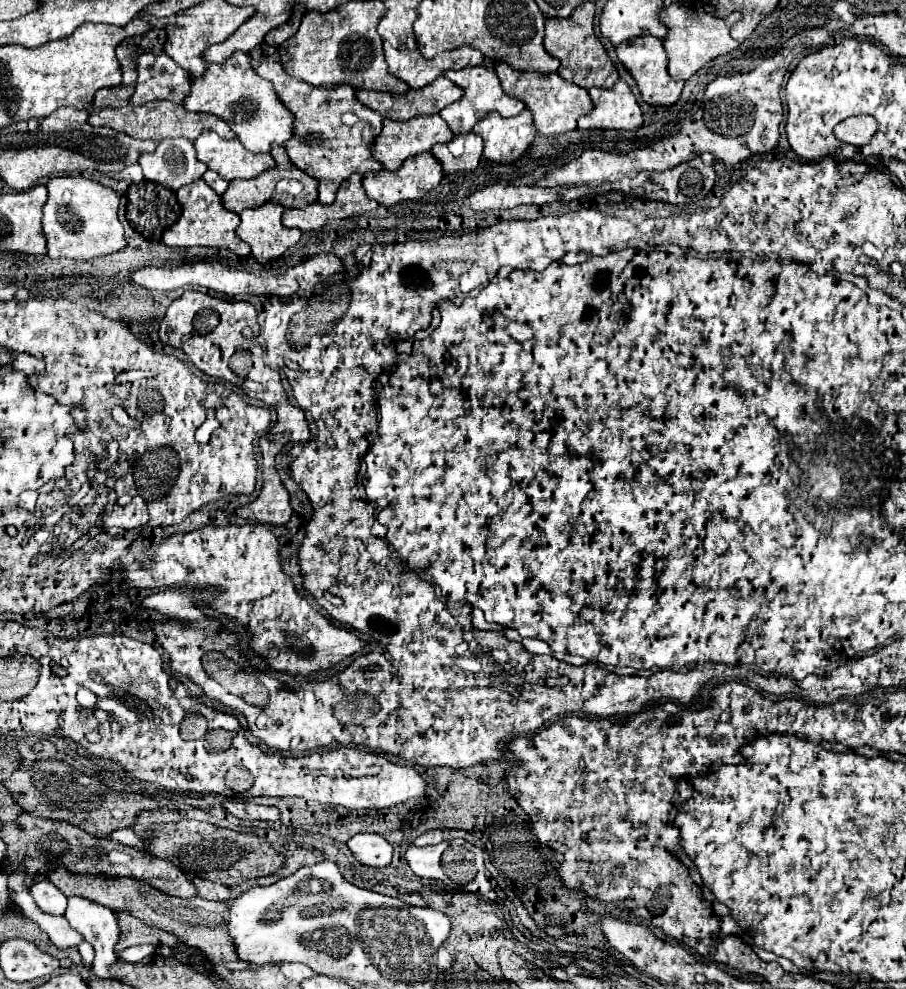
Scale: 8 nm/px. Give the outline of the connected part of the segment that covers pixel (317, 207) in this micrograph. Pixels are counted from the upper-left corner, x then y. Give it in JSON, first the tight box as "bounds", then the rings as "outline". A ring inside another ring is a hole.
{"bounds":[283,201,331,231],"outline":[[[315,201],[305,209],[285,209],[283,223],[289,227],[297,227],[301,231],[313,231],[329,225],[331,221],[325,219],[325,205]]]}

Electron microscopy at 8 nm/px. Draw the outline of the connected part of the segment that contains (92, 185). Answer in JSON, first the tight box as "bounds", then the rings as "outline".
{"bounds":[43,177,125,261],"outline":[[[53,177],[47,181],[47,189],[49,199],[43,207],[43,231],[47,235],[49,257],[87,261],[125,247],[123,225],[117,219],[119,197],[111,187],[85,177]]]}

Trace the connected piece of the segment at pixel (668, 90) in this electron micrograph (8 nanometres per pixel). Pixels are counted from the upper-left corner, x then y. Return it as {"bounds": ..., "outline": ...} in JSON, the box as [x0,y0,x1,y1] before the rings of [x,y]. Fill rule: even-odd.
{"bounds":[617,35,683,107],"outline":[[[649,35],[637,37],[637,39],[633,39],[633,43],[619,45],[617,53],[619,53],[623,65],[627,67],[627,71],[631,73],[631,77],[637,81],[639,93],[641,93],[645,103],[669,107],[679,99],[681,89],[683,89],[683,81],[675,81],[675,79],[669,77],[669,73],[667,73],[667,55],[665,55],[661,39],[649,37]]]}

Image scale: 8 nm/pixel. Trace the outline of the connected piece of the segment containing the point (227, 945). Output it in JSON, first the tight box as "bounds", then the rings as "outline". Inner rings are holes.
{"bounds":[49,867,251,971],"outline":[[[55,867],[49,875],[49,881],[53,881],[67,897],[69,895],[81,895],[91,901],[97,901],[109,909],[127,911],[135,917],[139,917],[143,923],[153,925],[157,929],[163,929],[167,933],[173,933],[179,937],[181,943],[187,943],[191,947],[201,949],[211,963],[221,963],[231,971],[243,971],[251,965],[247,961],[241,961],[237,957],[237,951],[233,949],[233,941],[229,941],[229,931],[225,929],[225,921],[229,921],[229,907],[223,901],[207,901],[207,899],[175,899],[159,889],[153,889],[145,885],[145,881],[137,881],[135,877],[105,877],[105,875],[87,875],[87,873],[69,873],[65,867]]]}

